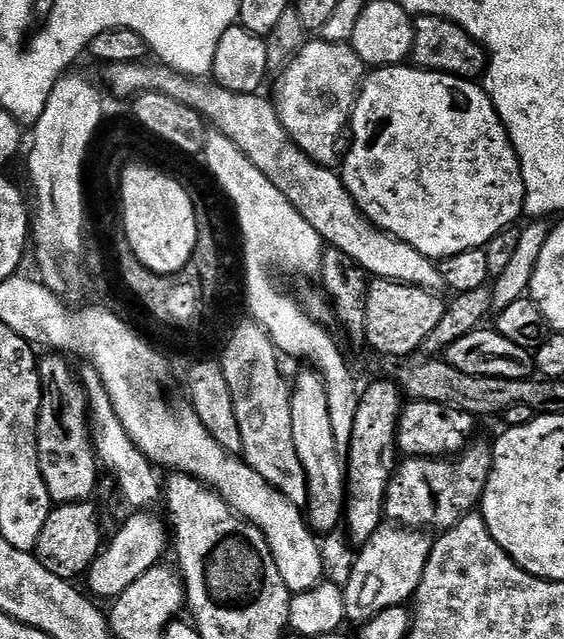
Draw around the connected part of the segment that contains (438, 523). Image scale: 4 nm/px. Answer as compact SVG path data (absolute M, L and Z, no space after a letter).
M478 442L470 443L469 447L464 452L452 457L452 458L405 458L398 463L397 471L394 472L393 477L389 480L389 489L385 495L385 515L386 521L392 522L394 525L402 528L412 528L414 530L430 530L434 528L434 533L440 534L445 529L455 526L465 516L470 515L480 505L481 496L485 492L485 487L489 481L489 471L493 465L493 450L488 443L477 444Z

